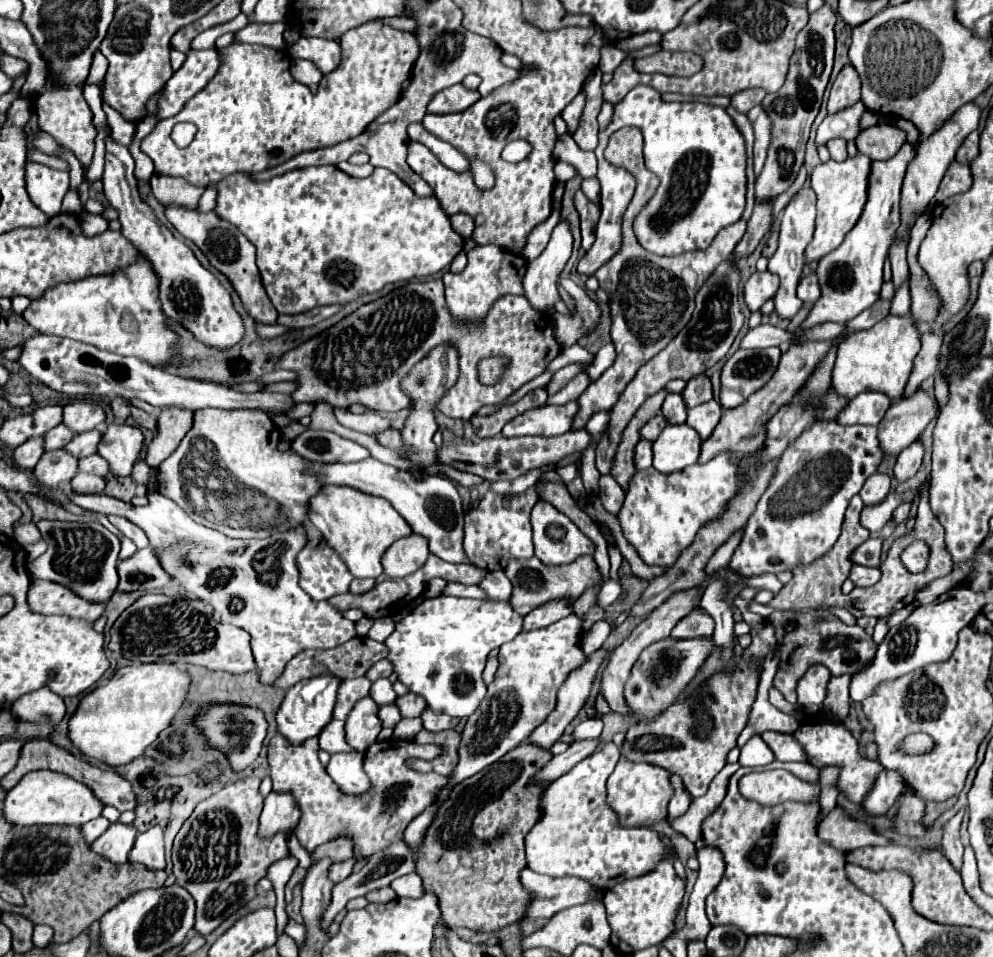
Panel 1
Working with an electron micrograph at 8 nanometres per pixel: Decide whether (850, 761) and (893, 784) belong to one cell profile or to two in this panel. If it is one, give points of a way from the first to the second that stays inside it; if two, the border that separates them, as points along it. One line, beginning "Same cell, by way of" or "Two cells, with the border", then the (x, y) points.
Two cells, with the border (861, 805), (867, 793), (871, 790), (875, 777), (884, 768)

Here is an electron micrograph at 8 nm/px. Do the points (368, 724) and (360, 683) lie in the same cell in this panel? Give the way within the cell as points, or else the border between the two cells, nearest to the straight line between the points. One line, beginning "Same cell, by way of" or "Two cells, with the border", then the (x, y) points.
Two cells, with the border (344, 722), (347, 720), (349, 713), (353, 710), (355, 703), (363, 699), (363, 697), (370, 696)

